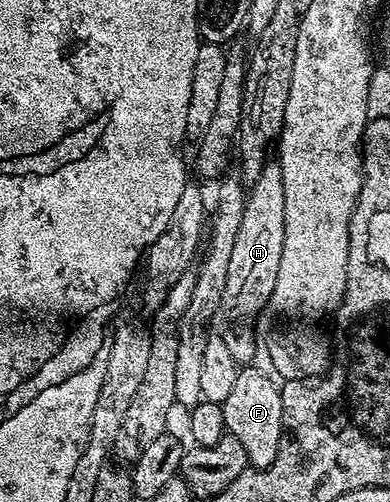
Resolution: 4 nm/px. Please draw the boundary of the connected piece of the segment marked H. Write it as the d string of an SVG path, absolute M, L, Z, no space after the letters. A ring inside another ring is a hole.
M268 161L261 169L261 177L250 184L245 209L241 217L241 229L233 244L229 260L229 274L225 281L225 293L221 293L221 305L213 320L214 334L225 341L233 361L241 365L252 362L255 355L255 322L267 309L273 285L277 285L277 269L281 269L281 253L285 245L285 185L278 161Z

